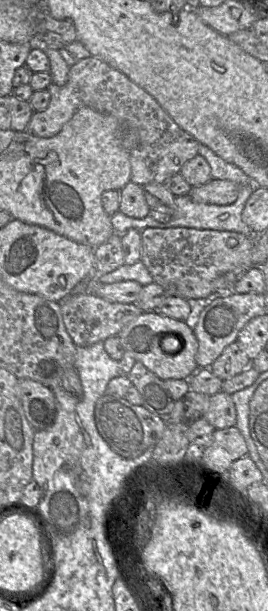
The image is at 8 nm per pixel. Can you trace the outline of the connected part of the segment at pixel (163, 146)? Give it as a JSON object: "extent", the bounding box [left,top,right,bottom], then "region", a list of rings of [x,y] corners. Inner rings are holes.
{"extent":[26,55,199,185],"region":[[[92,55],[69,66],[65,85],[51,83],[47,89],[50,93],[49,105],[45,110],[33,113],[26,131],[38,137],[53,137],[81,107],[110,114],[126,128],[138,132],[138,144],[129,151],[130,181],[138,185],[164,184],[168,178],[179,173],[188,160],[199,154],[199,142],[183,130],[149,93],[121,71]]]}

